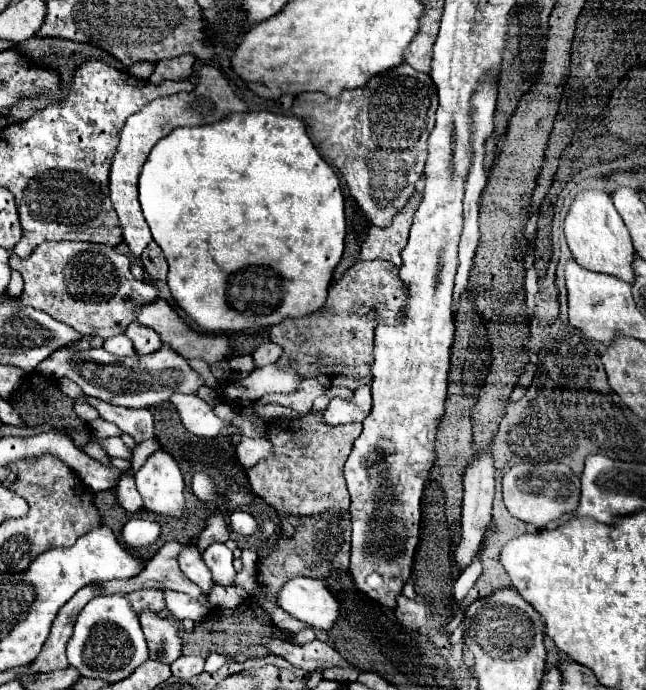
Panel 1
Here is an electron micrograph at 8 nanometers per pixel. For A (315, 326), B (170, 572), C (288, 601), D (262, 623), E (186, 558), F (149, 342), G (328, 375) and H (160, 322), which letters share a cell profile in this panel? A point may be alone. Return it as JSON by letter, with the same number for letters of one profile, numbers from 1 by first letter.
{"A":1,"B":2,"C":3,"D":4,"E":5,"F":6,"G":1,"H":7}

